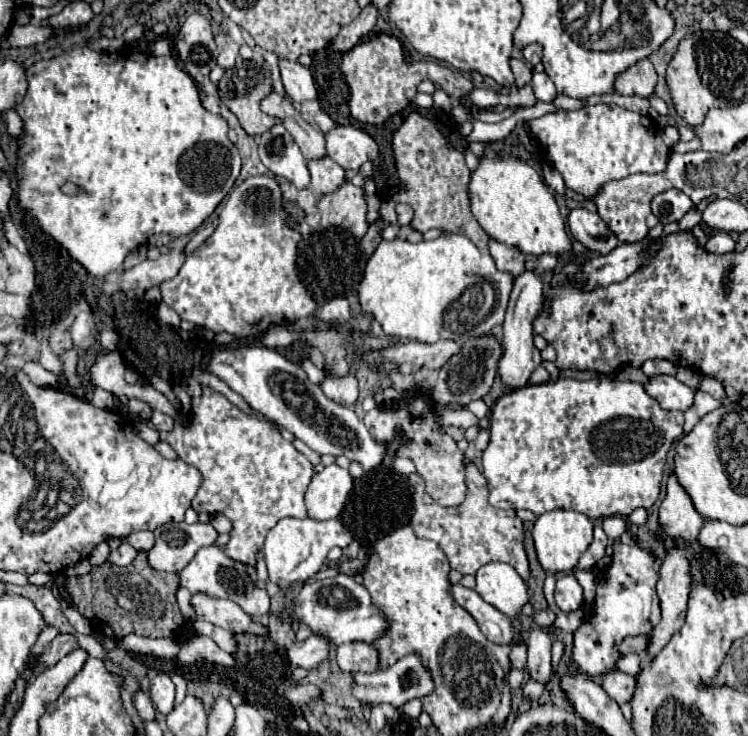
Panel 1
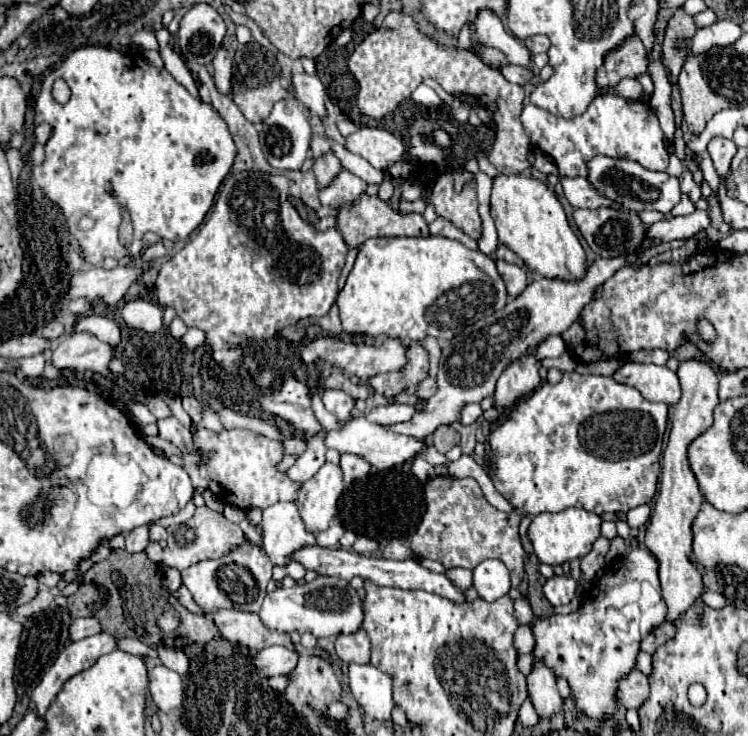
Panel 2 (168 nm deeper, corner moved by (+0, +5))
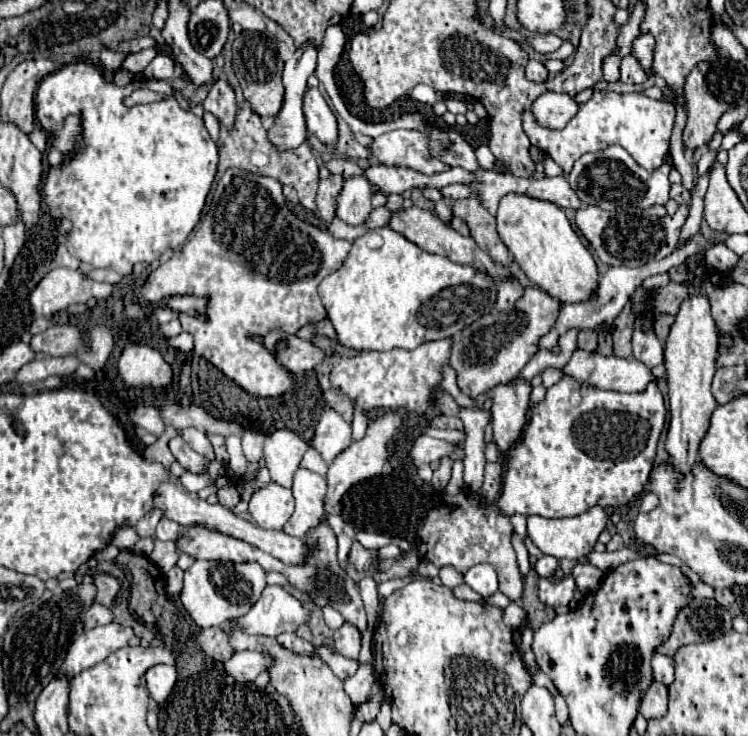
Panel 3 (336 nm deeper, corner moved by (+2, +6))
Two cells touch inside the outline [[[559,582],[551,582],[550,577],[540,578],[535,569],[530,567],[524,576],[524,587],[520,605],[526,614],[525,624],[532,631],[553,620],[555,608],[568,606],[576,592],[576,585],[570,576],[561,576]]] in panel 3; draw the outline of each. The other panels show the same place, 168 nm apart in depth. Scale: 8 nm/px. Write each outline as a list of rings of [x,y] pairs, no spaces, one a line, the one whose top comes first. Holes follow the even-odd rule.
[[[530,567],[529,573],[524,576],[524,587],[522,598],[520,598],[520,605],[526,614],[525,624],[531,628],[532,631],[537,630],[541,625],[553,620],[556,612],[550,606],[543,604],[538,597],[538,582],[539,575],[535,569]]]
[[[561,576],[559,582],[551,582],[550,577],[540,578],[538,582],[538,597],[543,604],[550,608],[568,606],[576,592],[576,585],[570,576]]]

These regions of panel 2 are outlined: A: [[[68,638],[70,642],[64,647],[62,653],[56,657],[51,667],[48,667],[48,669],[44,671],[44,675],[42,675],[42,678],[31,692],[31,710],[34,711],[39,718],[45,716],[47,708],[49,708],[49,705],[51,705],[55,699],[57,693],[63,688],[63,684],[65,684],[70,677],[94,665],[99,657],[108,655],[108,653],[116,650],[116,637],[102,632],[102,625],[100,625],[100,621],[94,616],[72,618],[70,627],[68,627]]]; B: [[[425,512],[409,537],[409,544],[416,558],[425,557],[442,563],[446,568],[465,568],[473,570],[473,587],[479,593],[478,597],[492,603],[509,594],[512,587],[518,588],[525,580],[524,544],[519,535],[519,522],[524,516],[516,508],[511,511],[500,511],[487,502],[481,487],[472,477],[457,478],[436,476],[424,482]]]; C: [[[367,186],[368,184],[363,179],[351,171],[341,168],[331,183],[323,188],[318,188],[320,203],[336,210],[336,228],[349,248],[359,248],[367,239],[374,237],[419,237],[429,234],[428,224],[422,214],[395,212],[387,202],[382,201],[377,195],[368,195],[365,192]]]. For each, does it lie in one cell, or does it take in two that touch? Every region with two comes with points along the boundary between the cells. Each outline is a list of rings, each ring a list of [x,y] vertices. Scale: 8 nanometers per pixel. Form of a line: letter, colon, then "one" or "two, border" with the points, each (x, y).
A: two, border (101, 632), (85, 637), (70, 642)
B: two, border (471, 569), (484, 558), (498, 558), (508, 570), (512, 586)
C: two, border (364, 192), (355, 201), (341, 204), (336, 209)

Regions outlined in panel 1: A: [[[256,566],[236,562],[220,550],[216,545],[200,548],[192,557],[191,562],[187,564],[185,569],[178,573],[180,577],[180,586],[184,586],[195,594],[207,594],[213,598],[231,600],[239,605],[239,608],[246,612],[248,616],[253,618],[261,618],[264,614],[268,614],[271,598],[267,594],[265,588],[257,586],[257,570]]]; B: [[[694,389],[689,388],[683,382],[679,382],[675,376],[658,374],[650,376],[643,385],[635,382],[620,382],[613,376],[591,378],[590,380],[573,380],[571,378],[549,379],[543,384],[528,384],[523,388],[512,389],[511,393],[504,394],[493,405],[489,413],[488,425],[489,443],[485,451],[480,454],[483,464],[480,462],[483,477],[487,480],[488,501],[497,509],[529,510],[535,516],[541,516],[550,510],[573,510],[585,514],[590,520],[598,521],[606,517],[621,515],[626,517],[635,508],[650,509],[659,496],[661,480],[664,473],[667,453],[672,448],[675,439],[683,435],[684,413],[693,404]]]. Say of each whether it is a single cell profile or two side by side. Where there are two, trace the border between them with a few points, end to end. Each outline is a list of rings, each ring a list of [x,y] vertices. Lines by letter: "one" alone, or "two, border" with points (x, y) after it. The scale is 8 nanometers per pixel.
A: one
B: two, border (642, 385), (643, 389), (664, 409), (684, 412)

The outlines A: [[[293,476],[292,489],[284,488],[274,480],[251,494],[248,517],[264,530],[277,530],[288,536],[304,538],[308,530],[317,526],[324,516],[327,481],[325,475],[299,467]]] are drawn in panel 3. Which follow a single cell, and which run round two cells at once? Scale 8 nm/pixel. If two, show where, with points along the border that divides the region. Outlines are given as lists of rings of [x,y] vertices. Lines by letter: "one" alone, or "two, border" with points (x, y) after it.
A: two, border (292, 489), (293, 510), (281, 527), (282, 530)

